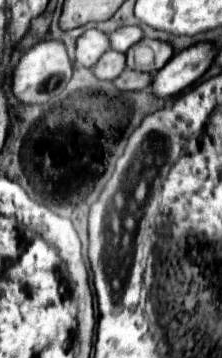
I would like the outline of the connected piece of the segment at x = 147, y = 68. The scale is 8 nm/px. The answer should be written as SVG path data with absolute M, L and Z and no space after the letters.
M143 38L141 42L137 42L127 50L127 68L155 74L169 62L171 56L173 56L173 44Z

